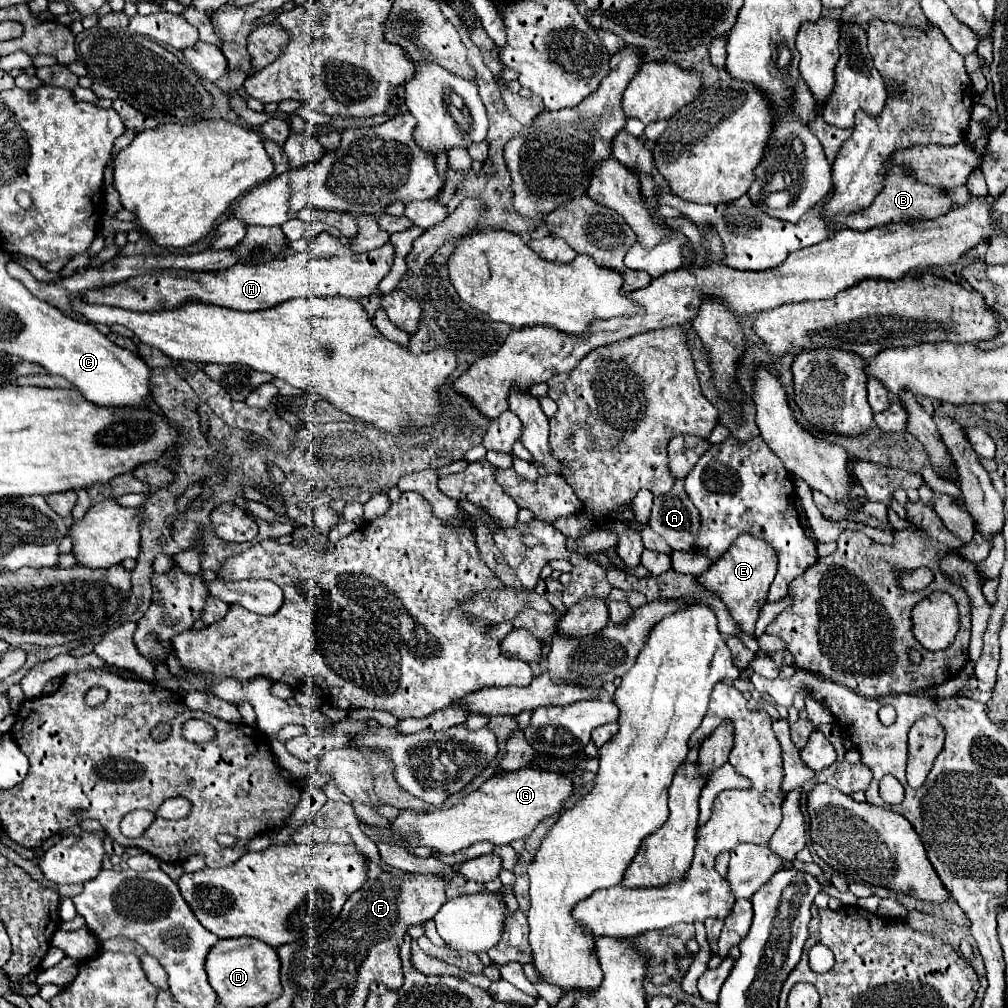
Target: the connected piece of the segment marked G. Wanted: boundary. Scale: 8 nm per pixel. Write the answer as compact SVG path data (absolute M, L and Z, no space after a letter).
M524 768L512 774L490 778L476 792L470 792L452 808L440 808L430 814L402 810L394 820L394 828L406 836L406 844L436 848L442 854L454 854L472 846L474 842L484 840L502 846L516 838L526 838L544 818L560 812L572 794L574 788L568 776L540 768Z

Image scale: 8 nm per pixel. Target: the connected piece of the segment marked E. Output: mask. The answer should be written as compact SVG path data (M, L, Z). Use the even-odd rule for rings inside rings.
M742 534L740 538L736 538L736 542L728 548L728 552L718 562L714 562L704 574L698 576L698 582L704 588L720 594L732 618L736 620L738 628L742 628L746 634L754 634L758 612L764 604L764 598L768 596L768 588L776 574L776 564L778 564L776 550L772 550L768 542L756 538L754 534Z

